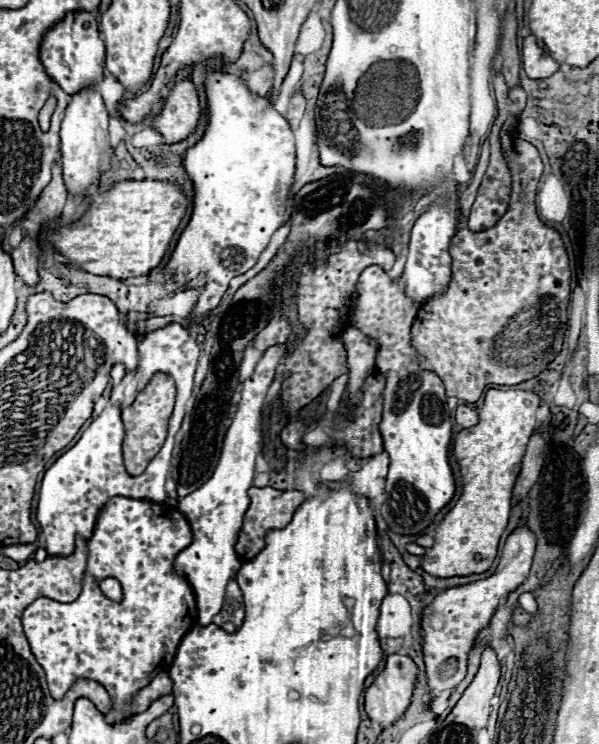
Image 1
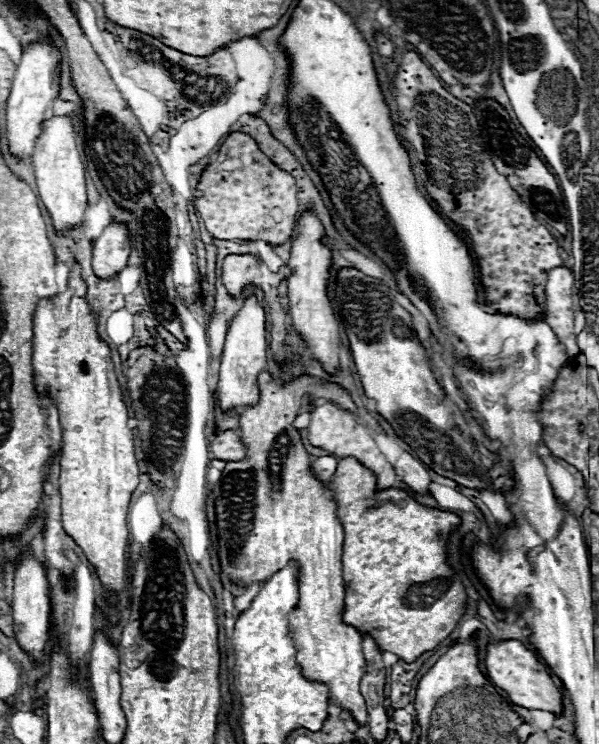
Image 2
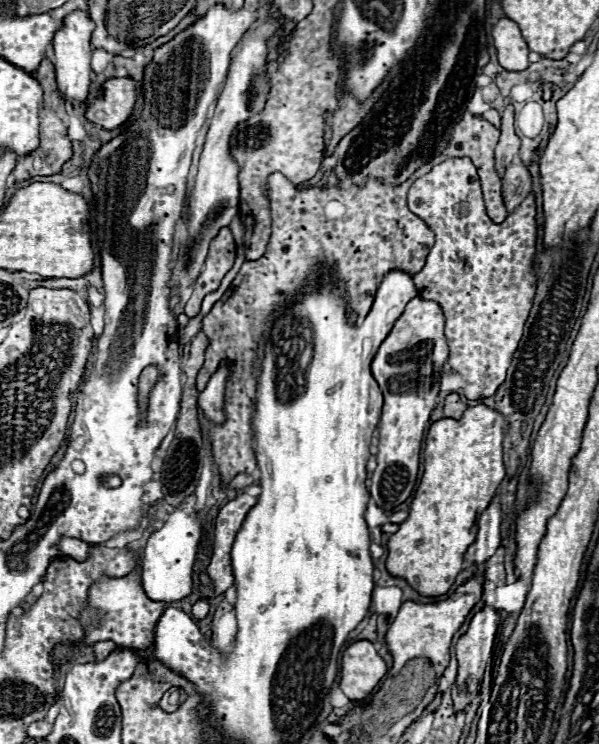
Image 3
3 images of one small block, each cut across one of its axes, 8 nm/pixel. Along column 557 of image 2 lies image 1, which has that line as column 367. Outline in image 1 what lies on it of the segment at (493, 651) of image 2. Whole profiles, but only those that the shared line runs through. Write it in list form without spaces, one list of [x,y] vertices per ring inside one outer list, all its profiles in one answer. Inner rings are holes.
[[[390,654],[386,666],[364,690],[364,708],[380,726],[394,724],[408,708],[418,668],[412,658]]]

